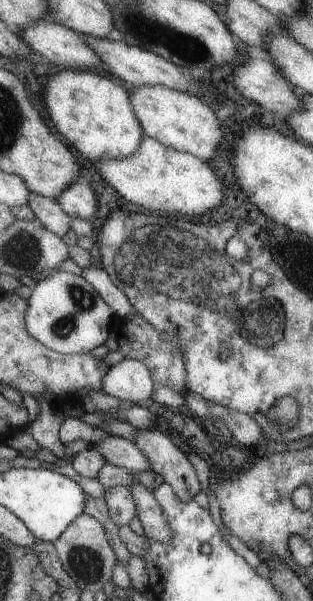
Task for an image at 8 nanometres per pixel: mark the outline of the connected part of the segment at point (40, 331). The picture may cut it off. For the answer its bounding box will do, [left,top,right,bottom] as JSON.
[24,268,115,355]

